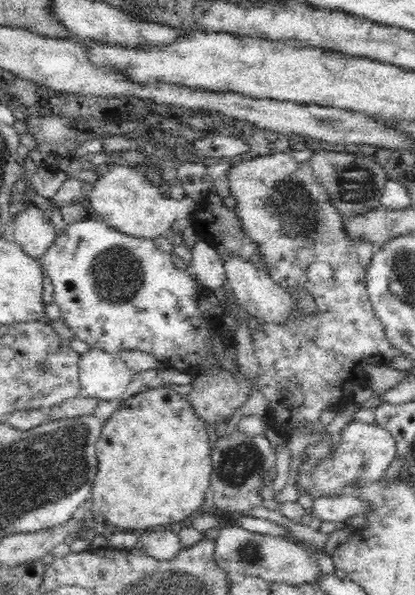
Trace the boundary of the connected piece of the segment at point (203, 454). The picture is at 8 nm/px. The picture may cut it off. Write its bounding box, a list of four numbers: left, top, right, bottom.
[95,385,213,533]

